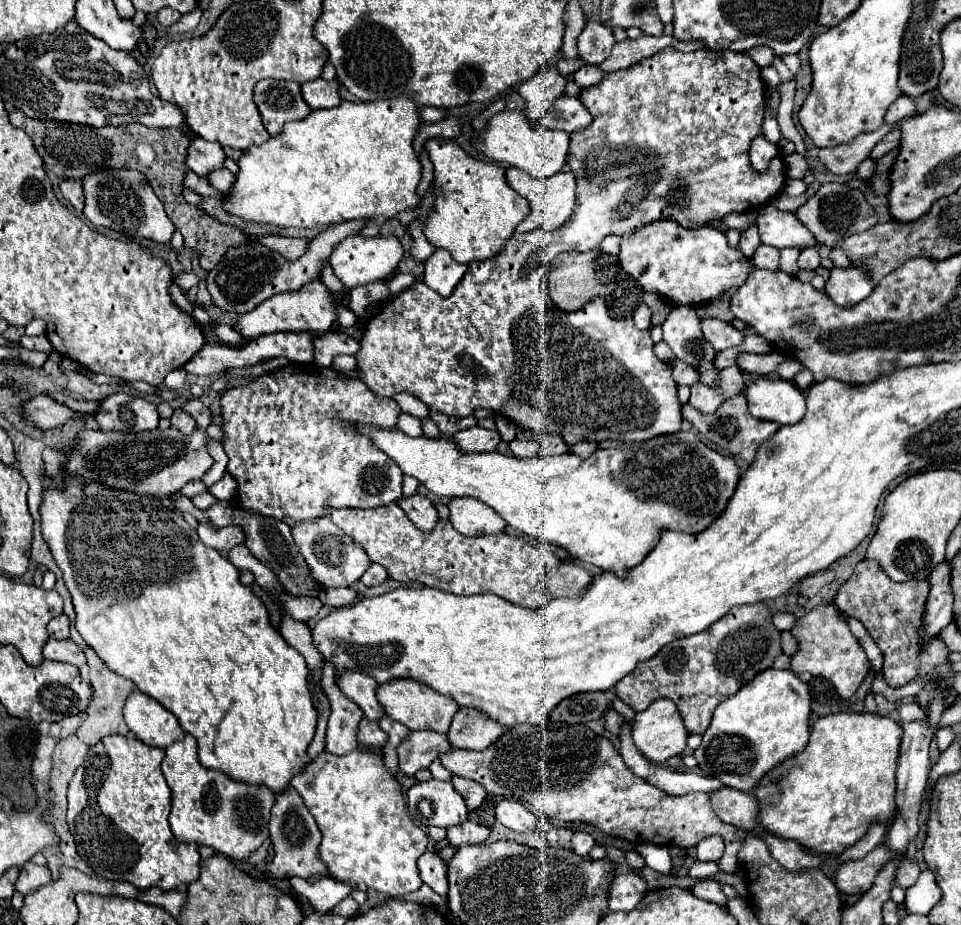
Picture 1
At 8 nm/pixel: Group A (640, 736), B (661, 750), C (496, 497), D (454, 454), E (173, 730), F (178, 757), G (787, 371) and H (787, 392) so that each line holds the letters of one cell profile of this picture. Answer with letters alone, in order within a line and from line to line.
A B
C D
E
F
G
H

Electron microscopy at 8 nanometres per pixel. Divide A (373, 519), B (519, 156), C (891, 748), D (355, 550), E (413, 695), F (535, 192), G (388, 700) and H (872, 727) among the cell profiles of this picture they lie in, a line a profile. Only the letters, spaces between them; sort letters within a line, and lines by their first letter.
A
B
C H
D
E G
F

